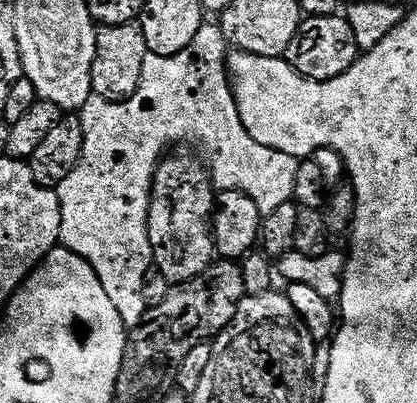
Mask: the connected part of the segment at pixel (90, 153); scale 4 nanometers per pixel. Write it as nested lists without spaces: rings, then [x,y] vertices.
[[[204,24],[200,28],[200,32],[196,32],[196,40],[192,40],[192,44],[188,44],[188,48],[184,48],[184,52],[176,52],[176,56],[156,56],[155,54],[147,53],[144,60],[142,79],[136,88],[136,92],[130,98],[124,102],[106,102],[100,96],[91,94],[90,99],[82,105],[80,117],[82,127],[84,128],[84,152],[80,156],[76,168],[72,168],[72,173],[68,176],[68,180],[64,180],[56,187],[58,199],[62,205],[60,208],[60,216],[62,217],[60,220],[60,242],[66,249],[76,252],[76,256],[80,256],[84,260],[88,260],[88,264],[92,264],[100,284],[104,284],[104,292],[108,292],[112,305],[116,308],[116,312],[120,312],[120,320],[127,328],[140,325],[142,319],[146,317],[148,309],[144,300],[144,280],[154,266],[154,253],[150,243],[150,194],[154,191],[154,173],[158,170],[159,162],[162,161],[164,155],[169,151],[166,149],[173,142],[202,142],[207,156],[210,157],[208,169],[213,185],[219,191],[239,190],[248,196],[252,196],[252,201],[255,202],[256,208],[260,208],[263,216],[276,212],[276,208],[280,208],[280,204],[288,204],[294,197],[293,188],[296,185],[299,159],[288,156],[284,152],[276,152],[272,148],[264,148],[264,144],[256,144],[256,140],[252,140],[252,136],[248,136],[248,128],[244,128],[244,124],[240,120],[240,112],[234,99],[234,91],[230,85],[228,73],[228,43],[221,25],[214,24],[214,26],[210,26],[210,24]]]

